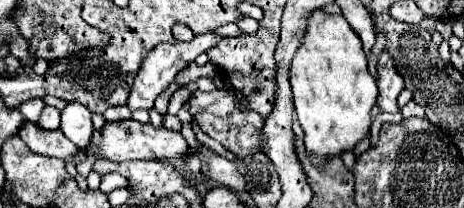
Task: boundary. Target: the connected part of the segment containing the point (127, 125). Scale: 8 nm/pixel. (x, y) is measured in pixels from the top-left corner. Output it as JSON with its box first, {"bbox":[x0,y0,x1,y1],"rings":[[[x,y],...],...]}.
{"bbox":[84,120,188,162],"rings":[[[120,120],[120,122],[106,122],[100,128],[100,142],[88,144],[84,150],[84,158],[94,160],[112,160],[112,162],[126,162],[126,160],[180,160],[188,154],[188,142],[182,138],[180,132],[172,132],[168,128],[154,128],[150,122],[142,124],[136,120]]]}

